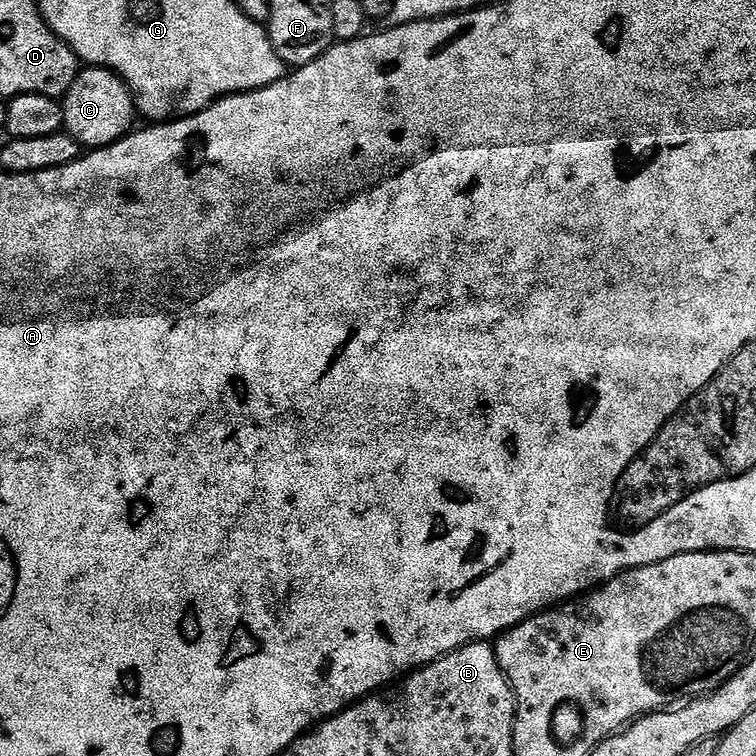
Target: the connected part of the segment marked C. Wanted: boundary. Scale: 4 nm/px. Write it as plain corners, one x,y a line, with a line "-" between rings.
85,67
76,75
74,86
62,97
64,109
64,127
67,132
88,150
105,148
118,142
133,131
132,119
137,119
136,104
132,100
132,91
117,72
108,68

